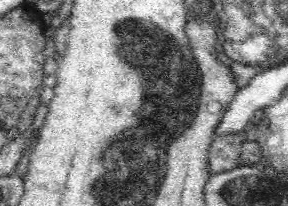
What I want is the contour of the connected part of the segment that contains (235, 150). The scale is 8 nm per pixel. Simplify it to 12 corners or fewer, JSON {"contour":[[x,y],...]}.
{"contour":[[244,132],[216,136],[208,153],[212,174],[235,168]]}

